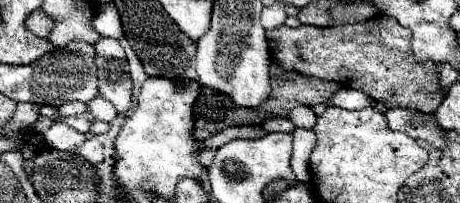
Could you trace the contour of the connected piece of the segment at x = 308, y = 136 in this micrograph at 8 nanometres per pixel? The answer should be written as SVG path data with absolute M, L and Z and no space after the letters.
M294 129L294 153L292 153L292 171L298 181L310 183L308 159L314 149L316 135L312 129Z

